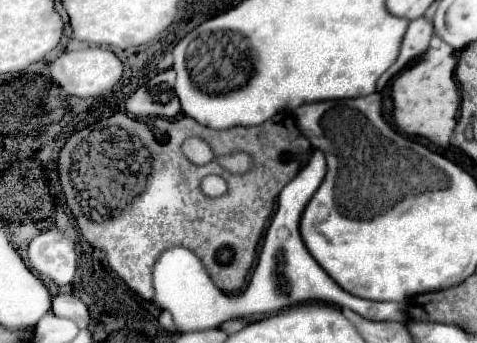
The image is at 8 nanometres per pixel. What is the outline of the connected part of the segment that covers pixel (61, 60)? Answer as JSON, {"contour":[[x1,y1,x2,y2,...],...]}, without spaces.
{"contour":[[89,47,89,49,61,53,55,61,49,63,49,75,69,95,75,95,75,97,97,97,97,95,107,93,121,79,123,63,109,49]]}

